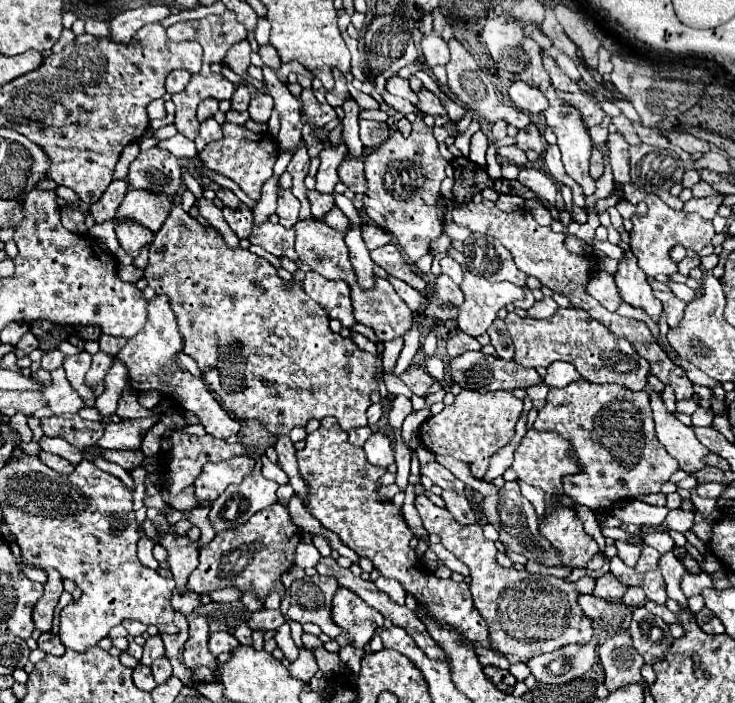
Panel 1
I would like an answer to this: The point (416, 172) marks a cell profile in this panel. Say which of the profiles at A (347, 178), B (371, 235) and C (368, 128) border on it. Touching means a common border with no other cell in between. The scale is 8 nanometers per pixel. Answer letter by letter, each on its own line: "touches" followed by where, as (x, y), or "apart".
A: touches (364, 175)
B: touches (384, 229)
C: touches (381, 143)

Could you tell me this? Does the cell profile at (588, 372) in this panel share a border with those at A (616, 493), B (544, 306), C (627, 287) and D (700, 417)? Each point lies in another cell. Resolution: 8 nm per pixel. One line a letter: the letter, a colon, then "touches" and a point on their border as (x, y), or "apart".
A: touches (613, 383)
B: touches (545, 317)
C: apart
D: apart

